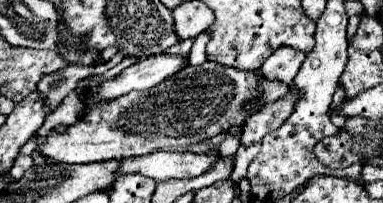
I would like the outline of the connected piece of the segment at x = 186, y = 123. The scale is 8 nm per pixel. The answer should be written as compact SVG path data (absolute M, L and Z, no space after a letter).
M204 62L202 66L188 64L150 90L130 92L102 108L88 110L64 134L50 132L48 140L38 150L54 162L86 164L110 158L144 156L168 148L186 148L226 132L230 126L242 124L248 118L242 104L256 96L258 78L260 76L254 72L214 62Z

